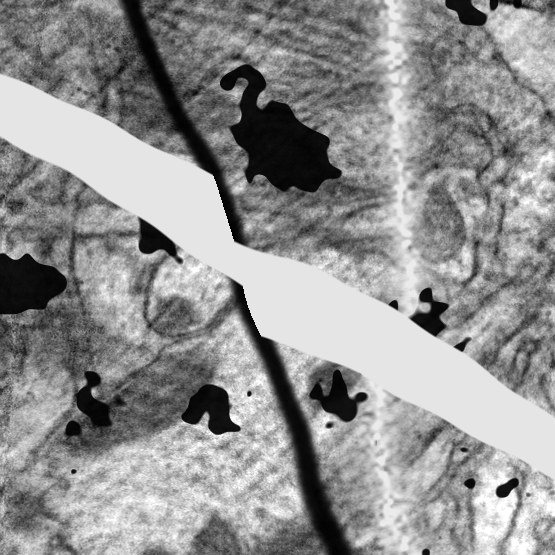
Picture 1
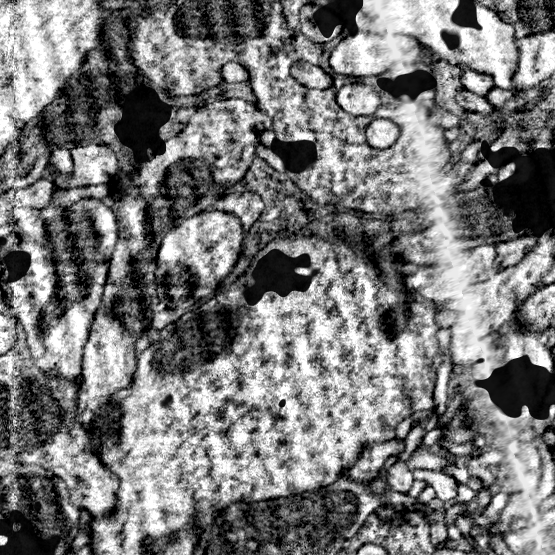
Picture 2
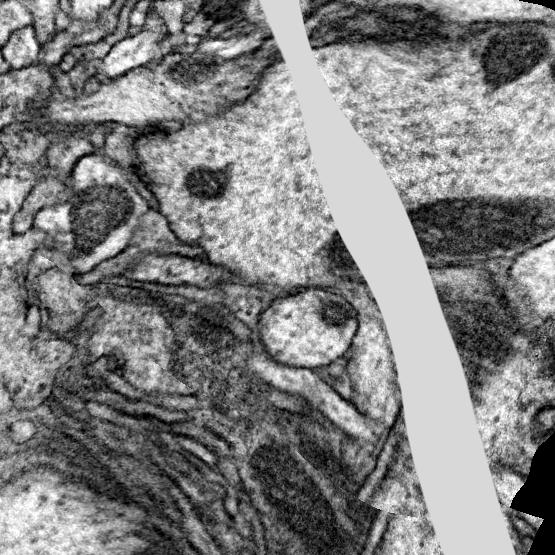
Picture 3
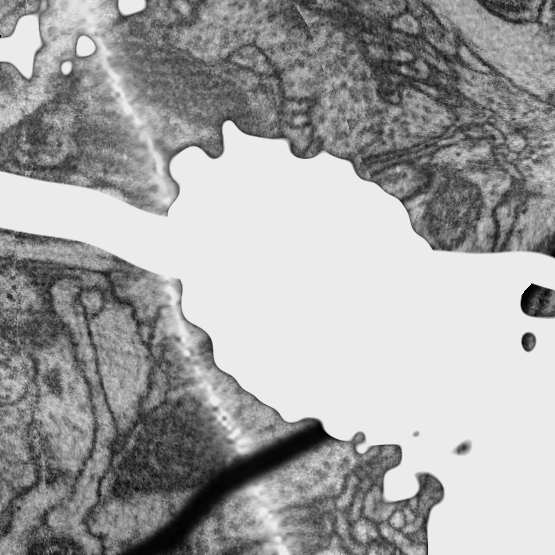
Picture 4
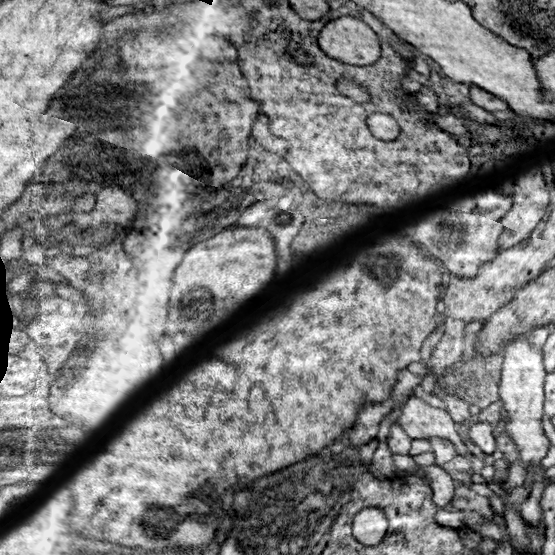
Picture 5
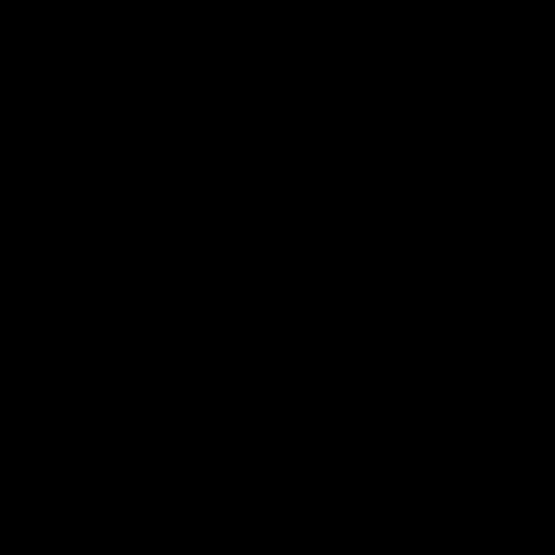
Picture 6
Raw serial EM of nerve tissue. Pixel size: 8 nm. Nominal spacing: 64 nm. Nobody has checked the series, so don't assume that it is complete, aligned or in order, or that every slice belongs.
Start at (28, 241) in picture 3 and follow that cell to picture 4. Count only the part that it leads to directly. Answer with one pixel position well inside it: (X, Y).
(517, 141)

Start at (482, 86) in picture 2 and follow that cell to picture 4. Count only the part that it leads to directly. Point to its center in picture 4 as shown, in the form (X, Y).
(474, 63)

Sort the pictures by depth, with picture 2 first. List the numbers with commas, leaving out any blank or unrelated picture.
2, 5, 4, 1, 3

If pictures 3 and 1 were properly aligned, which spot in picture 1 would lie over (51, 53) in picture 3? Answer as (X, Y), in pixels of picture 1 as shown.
(539, 362)

